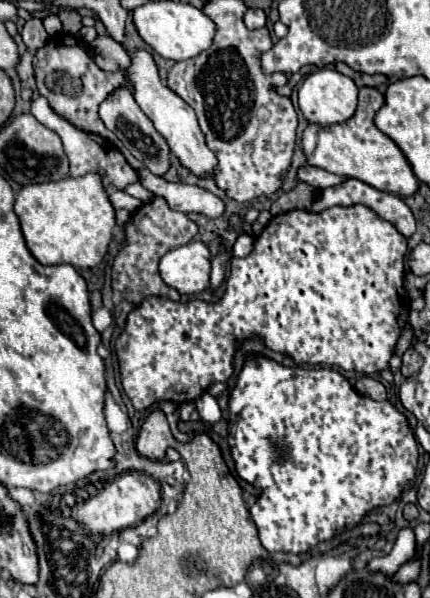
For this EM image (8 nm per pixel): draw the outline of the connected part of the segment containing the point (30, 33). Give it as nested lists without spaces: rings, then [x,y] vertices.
[[[29,18],[29,20],[25,22],[25,26],[23,26],[21,38],[23,38],[25,46],[27,46],[31,52],[35,52],[35,50],[39,50],[41,46],[45,46],[45,42],[47,42],[47,32],[45,32],[41,20],[39,20],[39,18]]]

